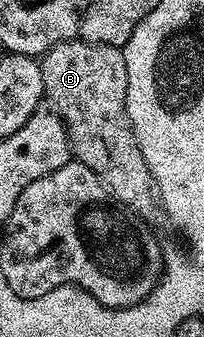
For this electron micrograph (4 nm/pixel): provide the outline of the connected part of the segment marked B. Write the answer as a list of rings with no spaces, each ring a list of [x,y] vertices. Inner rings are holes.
[[[73,39],[58,43],[43,54],[39,62],[44,96],[52,112],[60,116],[67,128],[68,146],[72,148],[73,158],[90,167],[90,171],[98,175],[98,179],[108,190],[111,200],[119,203],[125,210],[133,209],[144,217],[152,217],[158,213],[158,197],[154,192],[150,167],[146,167],[146,159],[142,159],[142,151],[136,145],[126,111],[126,63],[123,48]]]

